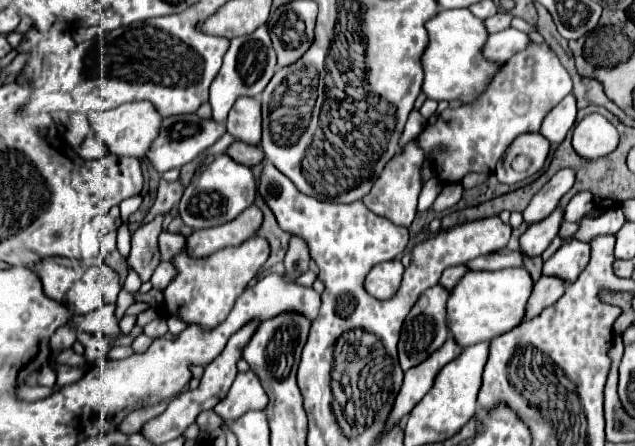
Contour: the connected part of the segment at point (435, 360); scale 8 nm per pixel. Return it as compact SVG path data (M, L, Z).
M447 338L447 342L439 350L435 350L425 362L421 362L413 370L405 372L405 380L397 394L397 400L395 400L391 418L389 418L389 426L397 424L405 414L409 414L413 410L413 406L429 392L437 372L445 364L455 360L461 352L463 352L463 348L457 346L457 342L453 342L451 338Z

